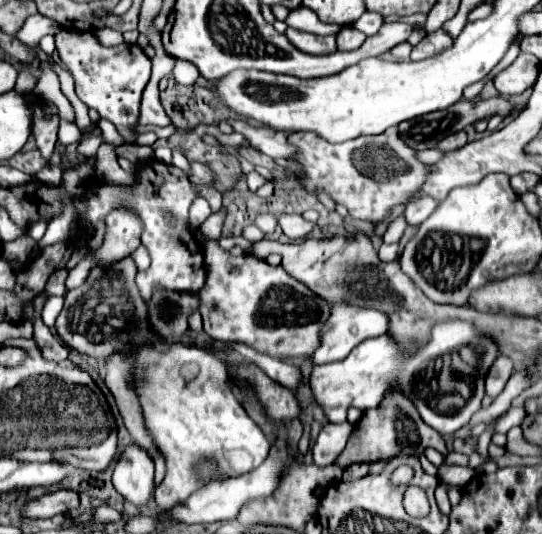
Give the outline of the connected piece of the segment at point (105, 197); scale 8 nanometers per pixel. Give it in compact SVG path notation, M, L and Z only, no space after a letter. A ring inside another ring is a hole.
M192 162L192 170L186 174L174 166L168 166L168 174L164 176L162 184L154 190L154 184L148 180L148 166L140 170L140 186L134 188L114 188L108 184L100 182L98 192L88 192L88 210L86 210L86 230L92 230L98 220L102 220L114 206L126 206L134 210L142 222L144 222L144 232L142 232L142 244L148 248L150 254L150 268L138 274L138 288L142 298L150 300L156 288L166 288L166 290L178 290L178 292L198 292L202 288L202 282L206 280L204 272L204 256L200 250L200 244L188 232L184 222L188 220L188 208L192 200L196 198L194 186L196 184L212 184L214 176L208 170L208 166L200 162ZM174 214L178 218L176 226L166 224L166 216Z

